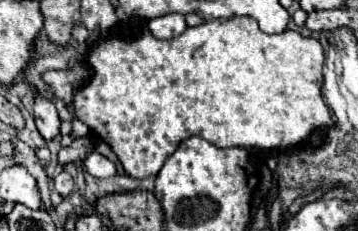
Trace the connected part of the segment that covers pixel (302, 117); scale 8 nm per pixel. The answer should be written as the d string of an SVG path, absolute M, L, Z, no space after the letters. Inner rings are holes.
M231 17L231 19L215 19L215 21L207 21L199 27L187 27L187 31L175 39L155 39L149 31L145 31L139 39L127 41L127 39L109 39L109 41L101 41L97 43L87 57L87 63L91 65L91 79L85 87L81 87L75 93L73 99L73 109L77 119L81 119L85 125L91 127L91 131L101 137L111 149L113 153L119 157L119 161L123 163L125 171L129 177L135 179L143 179L149 175L157 175L159 169L163 167L165 159L179 147L181 141L199 135L207 141L211 141L217 147L257 147L257 149L287 149L293 145L303 143L315 129L327 129L331 125L335 125L331 111L327 107L327 103L323 101L323 93L321 93L321 85L323 85L323 61L325 61L325 53L323 53L323 45L319 43L319 39L315 37L303 37L299 31L283 31L277 35L267 35L259 29L257 21L251 17Z

